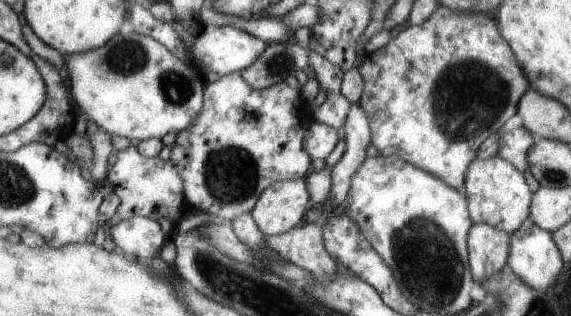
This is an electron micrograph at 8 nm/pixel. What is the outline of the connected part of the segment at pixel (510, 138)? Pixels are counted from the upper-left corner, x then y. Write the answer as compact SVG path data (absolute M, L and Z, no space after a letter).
M523 126L508 130L508 132L503 129L499 131L498 158L510 162L514 168L523 172L524 180L526 180L530 191L534 194L541 186L528 169L526 152L528 152L528 148L534 144L536 136Z

